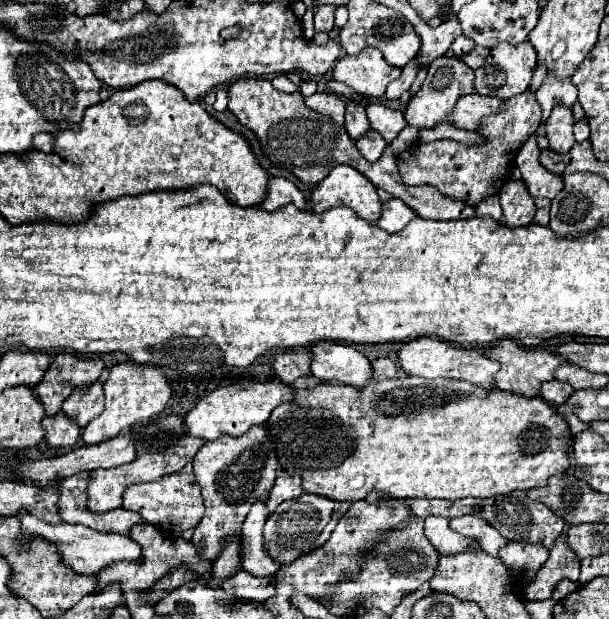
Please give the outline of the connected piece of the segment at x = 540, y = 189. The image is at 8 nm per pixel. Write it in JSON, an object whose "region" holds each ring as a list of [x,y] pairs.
{"region":[[[530,135],[516,153],[516,167],[520,169],[522,181],[526,183],[526,189],[532,197],[554,199],[564,189],[564,181],[540,165],[538,153],[540,149],[536,147],[536,135]]]}

